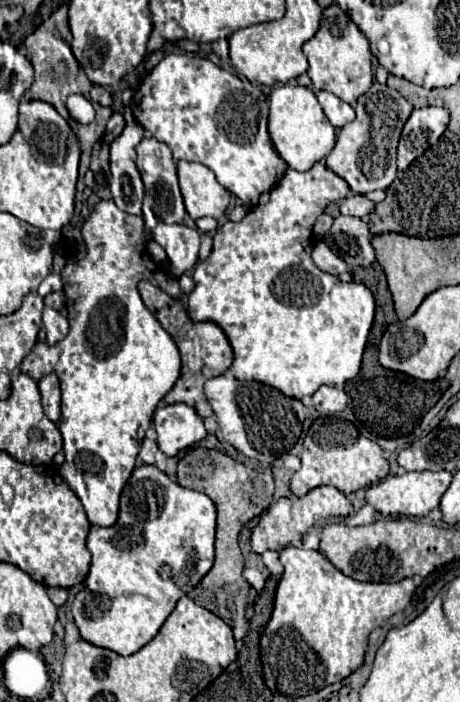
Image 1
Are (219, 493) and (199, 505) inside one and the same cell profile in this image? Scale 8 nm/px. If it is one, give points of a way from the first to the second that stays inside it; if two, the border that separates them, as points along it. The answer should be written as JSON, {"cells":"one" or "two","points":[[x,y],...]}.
{"cells":"two","points":[[177,482],[178,485],[186,487],[186,489],[205,493],[216,506],[214,564],[210,571],[196,585]]}

